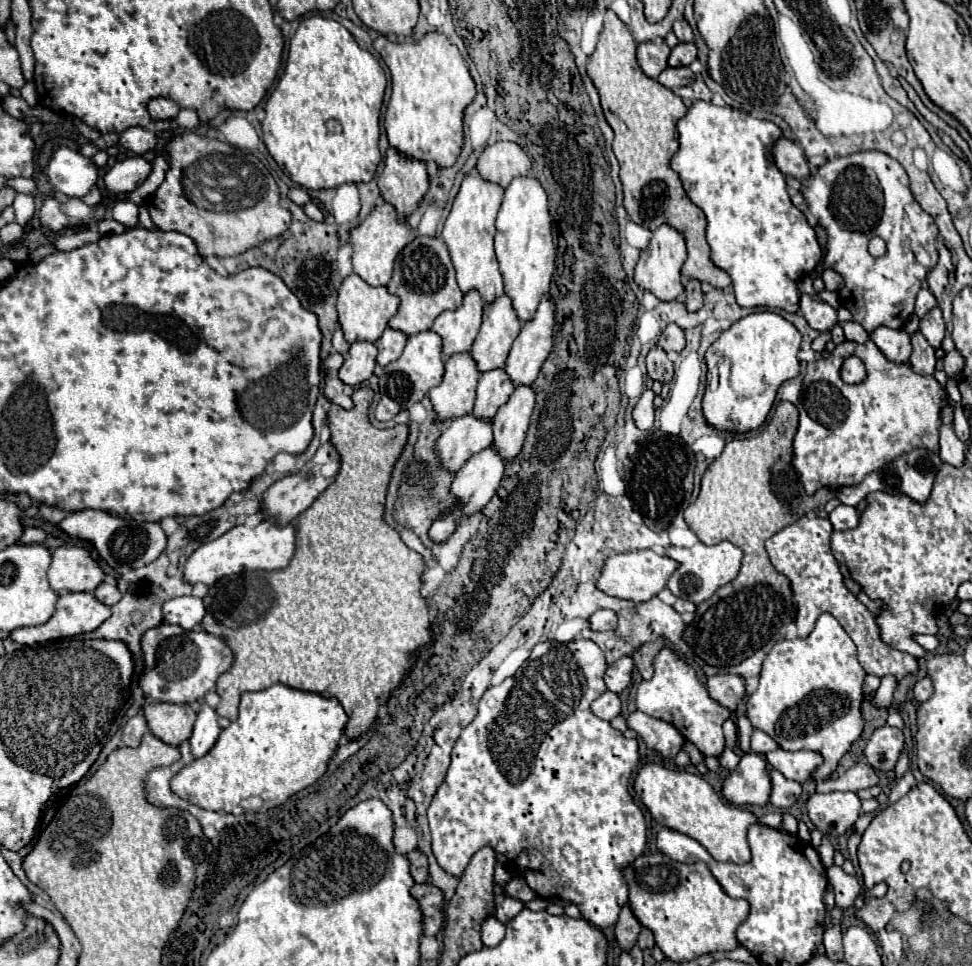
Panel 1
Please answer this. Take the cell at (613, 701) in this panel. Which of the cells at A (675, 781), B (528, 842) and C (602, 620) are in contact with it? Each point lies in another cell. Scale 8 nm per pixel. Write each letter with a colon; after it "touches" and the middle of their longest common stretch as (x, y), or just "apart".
A: apart
B: touches (592, 710)
C: apart

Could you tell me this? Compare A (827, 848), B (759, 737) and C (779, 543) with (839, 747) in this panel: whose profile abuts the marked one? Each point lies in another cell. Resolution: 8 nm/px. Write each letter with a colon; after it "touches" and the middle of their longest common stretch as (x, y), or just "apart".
A: apart
B: touches (769, 735)
C: touches (844, 631)

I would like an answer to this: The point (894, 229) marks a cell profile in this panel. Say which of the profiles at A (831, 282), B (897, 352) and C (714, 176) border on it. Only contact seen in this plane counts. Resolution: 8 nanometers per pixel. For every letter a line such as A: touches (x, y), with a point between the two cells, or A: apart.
A: touches (839, 274)
B: touches (886, 327)
C: touches (807, 221)

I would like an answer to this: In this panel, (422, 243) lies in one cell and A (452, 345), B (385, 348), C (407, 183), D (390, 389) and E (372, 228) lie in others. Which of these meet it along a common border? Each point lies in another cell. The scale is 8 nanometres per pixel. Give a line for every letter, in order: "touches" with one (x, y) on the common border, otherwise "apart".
A: touches (446, 310)
B: touches (399, 330)
C: apart
D: touches (419, 331)
E: touches (396, 258)

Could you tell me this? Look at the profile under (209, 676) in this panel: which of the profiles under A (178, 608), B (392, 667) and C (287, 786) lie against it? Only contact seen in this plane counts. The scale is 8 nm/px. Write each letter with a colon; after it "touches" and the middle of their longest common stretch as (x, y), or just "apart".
A: touches (181, 626)
B: touches (228, 647)
C: apart

